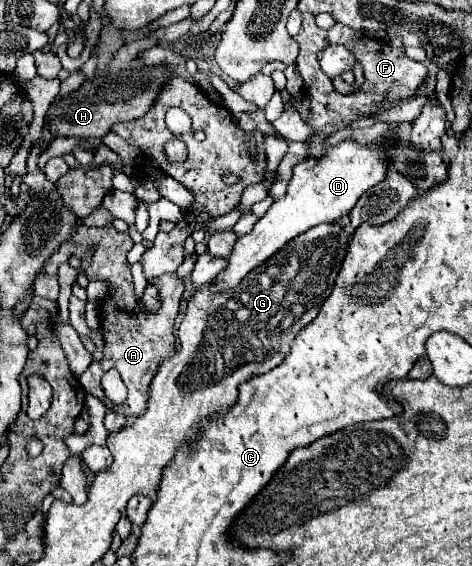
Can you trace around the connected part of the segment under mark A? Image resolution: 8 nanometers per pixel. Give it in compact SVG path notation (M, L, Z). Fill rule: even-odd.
M79 223L73 231L73 237L63 243L63 247L59 251L55 251L55 255L51 255L51 259L69 259L71 255L79 255L83 257L83 253L87 251L87 241L97 241L97 251L93 253L93 263L85 269L89 281L103 281L109 285L109 293L107 297L99 303L99 317L101 317L101 329L105 335L105 345L103 345L103 361L101 363L91 363L87 367L87 371L79 377L79 383L83 385L83 389L91 395L95 395L99 401L103 401L103 405L115 413L123 413L125 417L139 417L143 415L145 407L147 407L147 389L151 379L155 377L155 373L159 371L159 365L171 357L175 353L175 337L173 337L173 323L179 311L179 301L183 295L183 279L177 277L175 273L171 275L161 275L159 279L151 279L149 283L157 287L159 291L159 299L161 299L161 307L157 311L147 311L141 297L137 297L135 289L133 289L133 279L131 279L131 271L129 271L129 263L127 263L127 255L129 249L133 247L133 241L129 241L129 237L119 237L117 229L111 227L87 227L83 223ZM109 369L117 369L121 373L123 383L129 389L127 399L121 405L111 403L101 385L99 379L105 371Z

